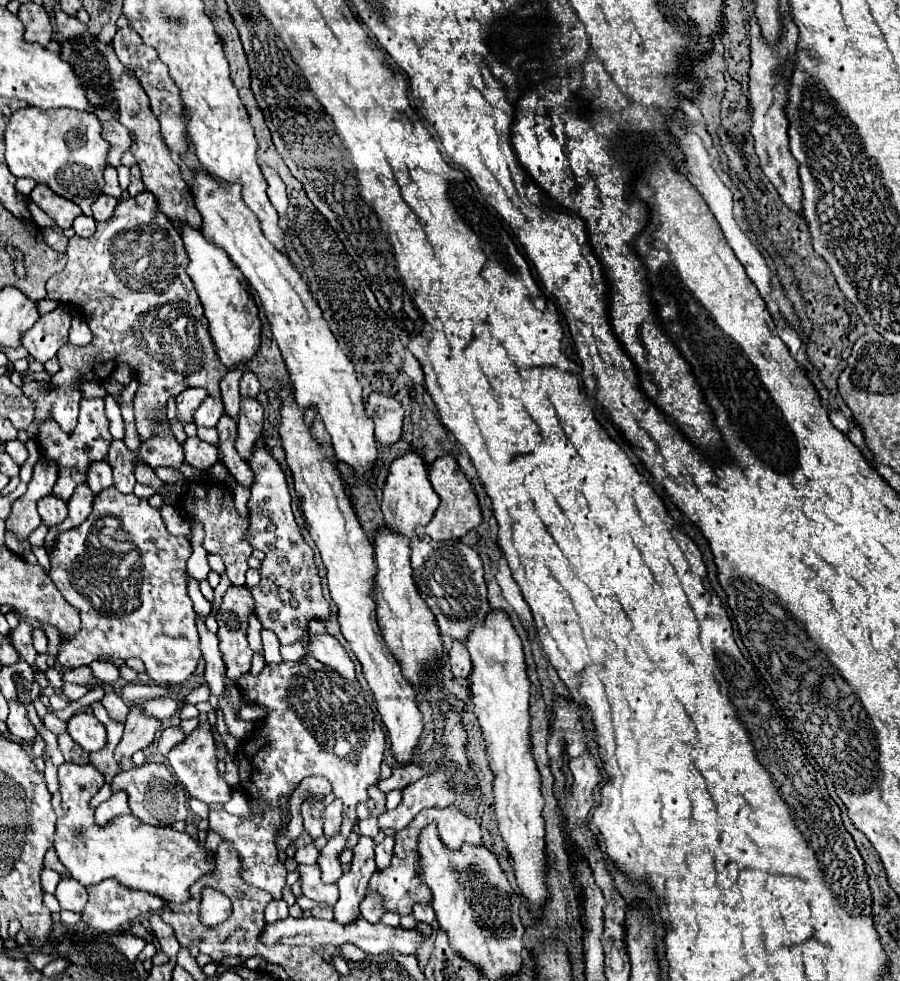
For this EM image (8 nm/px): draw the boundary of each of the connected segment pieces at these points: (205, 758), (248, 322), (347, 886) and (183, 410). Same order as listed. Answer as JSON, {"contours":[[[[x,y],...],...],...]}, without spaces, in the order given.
{"contours":[[[[208,720],[200,722],[198,728],[190,736],[184,738],[184,742],[180,742],[178,746],[174,746],[174,750],[170,750],[168,762],[170,762],[172,770],[176,772],[176,776],[180,778],[180,782],[190,792],[190,796],[198,798],[200,802],[204,802],[204,804],[226,804],[232,798],[232,788],[220,776],[218,766],[216,766],[218,758],[216,758],[214,738],[212,738],[212,730],[210,730]]],[[[182,226],[180,232],[182,232],[182,240],[190,258],[186,272],[192,278],[196,292],[200,296],[200,302],[204,306],[208,332],[212,336],[220,362],[226,368],[248,362],[258,352],[262,326],[260,326],[258,308],[254,304],[246,278],[240,274],[240,270],[232,264],[232,260],[226,256],[222,248],[214,246],[212,242],[206,242],[200,230],[194,230],[192,226]]],[[[362,836],[354,848],[354,860],[348,874],[338,880],[340,898],[334,904],[334,920],[338,924],[356,922],[360,918],[360,902],[366,896],[368,882],[376,872],[374,862],[374,840]]],[[[190,388],[184,390],[182,394],[176,396],[176,404],[178,404],[178,418],[182,424],[192,422],[192,414],[198,410],[198,404],[206,398],[206,390],[202,388]]]]}

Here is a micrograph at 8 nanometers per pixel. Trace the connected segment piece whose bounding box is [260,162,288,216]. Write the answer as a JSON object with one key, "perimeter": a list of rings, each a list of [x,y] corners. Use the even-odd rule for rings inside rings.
{"perimeter":[[[264,162],[260,164],[262,168],[262,174],[268,182],[268,198],[270,202],[274,204],[274,208],[278,210],[280,216],[286,216],[286,208],[288,208],[288,198],[286,198],[286,188],[284,188],[284,182],[280,180],[280,176],[270,168],[266,166]]]}

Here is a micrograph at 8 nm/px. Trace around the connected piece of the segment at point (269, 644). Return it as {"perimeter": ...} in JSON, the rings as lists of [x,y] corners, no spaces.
{"perimeter":[[[262,630],[262,642],[264,642],[264,658],[268,664],[280,664],[282,656],[280,656],[280,642],[278,638],[270,632],[270,630]]]}

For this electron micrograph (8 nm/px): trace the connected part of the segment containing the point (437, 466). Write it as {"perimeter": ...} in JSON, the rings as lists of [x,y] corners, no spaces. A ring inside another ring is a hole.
{"perimeter":[[[450,454],[436,458],[430,466],[428,480],[432,482],[434,492],[440,496],[440,506],[434,512],[434,518],[430,520],[430,524],[426,526],[426,534],[430,538],[456,540],[456,538],[462,538],[464,534],[468,534],[470,530],[474,530],[482,522],[482,514],[480,514],[480,506],[478,506],[478,498],[474,494],[474,488],[468,482],[468,478],[464,476],[456,458],[452,458]]]}

